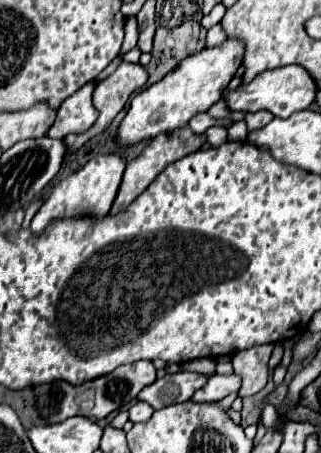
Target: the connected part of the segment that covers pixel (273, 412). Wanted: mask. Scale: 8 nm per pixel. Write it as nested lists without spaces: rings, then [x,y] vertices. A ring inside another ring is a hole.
[[[265,402],[265,406],[263,406],[263,416],[261,416],[261,420],[263,420],[263,424],[265,424],[265,428],[273,428],[275,424],[277,424],[277,420],[279,420],[279,416],[277,416],[277,408],[271,404],[271,402]]]

